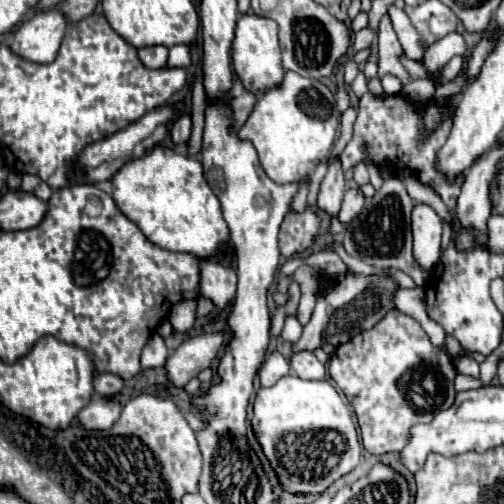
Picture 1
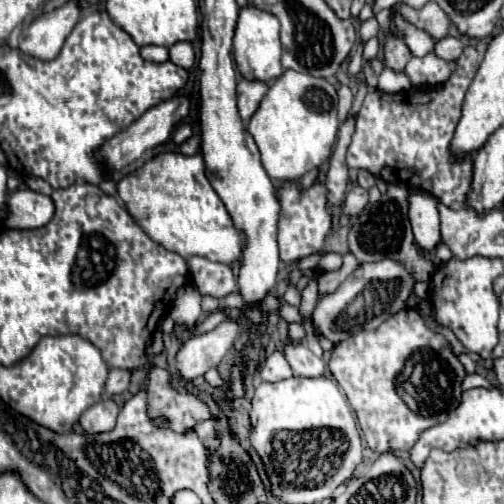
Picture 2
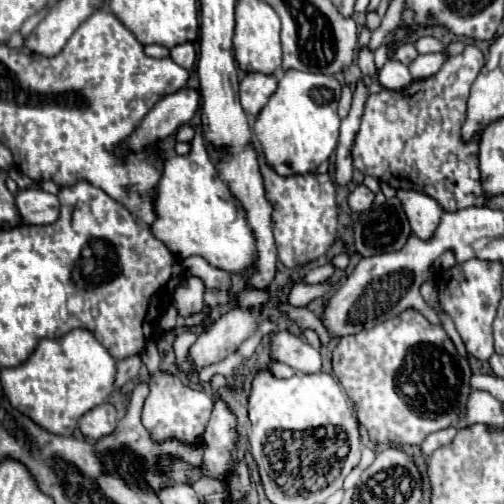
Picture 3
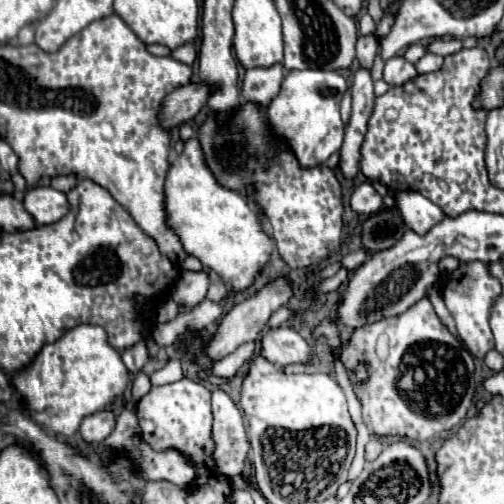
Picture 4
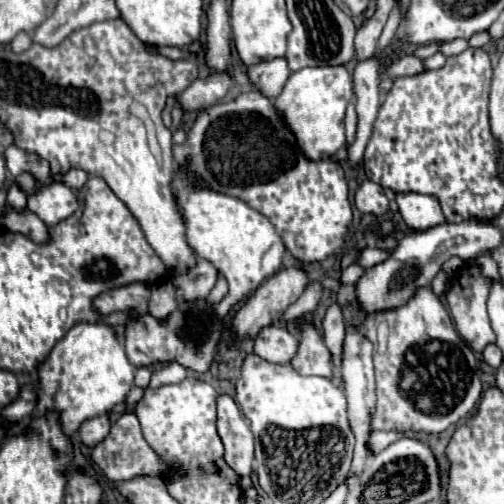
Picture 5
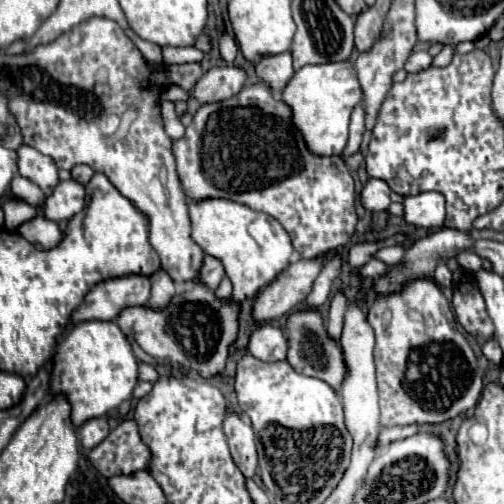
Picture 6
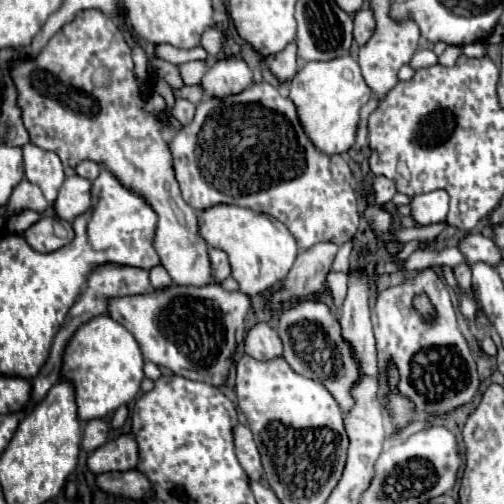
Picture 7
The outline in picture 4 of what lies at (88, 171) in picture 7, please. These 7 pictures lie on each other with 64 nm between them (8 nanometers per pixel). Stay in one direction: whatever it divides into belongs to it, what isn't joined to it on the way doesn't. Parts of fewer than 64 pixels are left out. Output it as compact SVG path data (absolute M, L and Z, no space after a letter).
M58 176L58 178L52 178L50 180L50 186L54 190L60 190L60 192L68 192L74 184L76 184L76 178L74 176Z

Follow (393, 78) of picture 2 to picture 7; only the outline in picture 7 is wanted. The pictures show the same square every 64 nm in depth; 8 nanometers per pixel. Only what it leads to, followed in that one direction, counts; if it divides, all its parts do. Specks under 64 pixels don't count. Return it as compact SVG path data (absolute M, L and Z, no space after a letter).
M418 50L412 60L410 60L410 66L414 70L420 70L420 68L428 68L428 66L434 66L438 62L436 54L432 50Z

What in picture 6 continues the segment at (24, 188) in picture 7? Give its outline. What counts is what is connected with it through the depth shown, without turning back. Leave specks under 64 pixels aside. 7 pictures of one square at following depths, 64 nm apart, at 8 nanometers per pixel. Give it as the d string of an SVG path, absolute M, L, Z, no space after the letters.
M16 176L14 180L12 180L12 194L16 196L16 198L22 198L22 200L26 200L30 206L40 206L42 204L42 200L44 200L44 196L42 196L42 190L32 182L32 180L28 180L28 178L24 178L24 176Z

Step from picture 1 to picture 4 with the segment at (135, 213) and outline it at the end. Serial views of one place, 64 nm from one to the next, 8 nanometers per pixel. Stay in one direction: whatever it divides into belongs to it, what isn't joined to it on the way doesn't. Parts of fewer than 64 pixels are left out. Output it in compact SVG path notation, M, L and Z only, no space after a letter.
M196 136L186 140L184 152L170 162L164 194L166 226L176 232L182 248L200 258L208 270L220 274L222 280L230 284L232 292L248 288L256 280L258 272L268 264L276 244L258 222L256 210L250 206L250 202L242 194L224 188L216 180L206 164L200 140Z

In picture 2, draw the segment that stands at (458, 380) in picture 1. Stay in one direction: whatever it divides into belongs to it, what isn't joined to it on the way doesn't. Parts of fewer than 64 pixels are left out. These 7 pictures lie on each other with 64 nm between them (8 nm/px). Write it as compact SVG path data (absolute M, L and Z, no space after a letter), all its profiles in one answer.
M468 374L468 376L462 380L462 388L464 388L464 390L480 388L480 386L484 386L484 388L492 388L492 384L490 384L484 376L480 376L480 374Z

